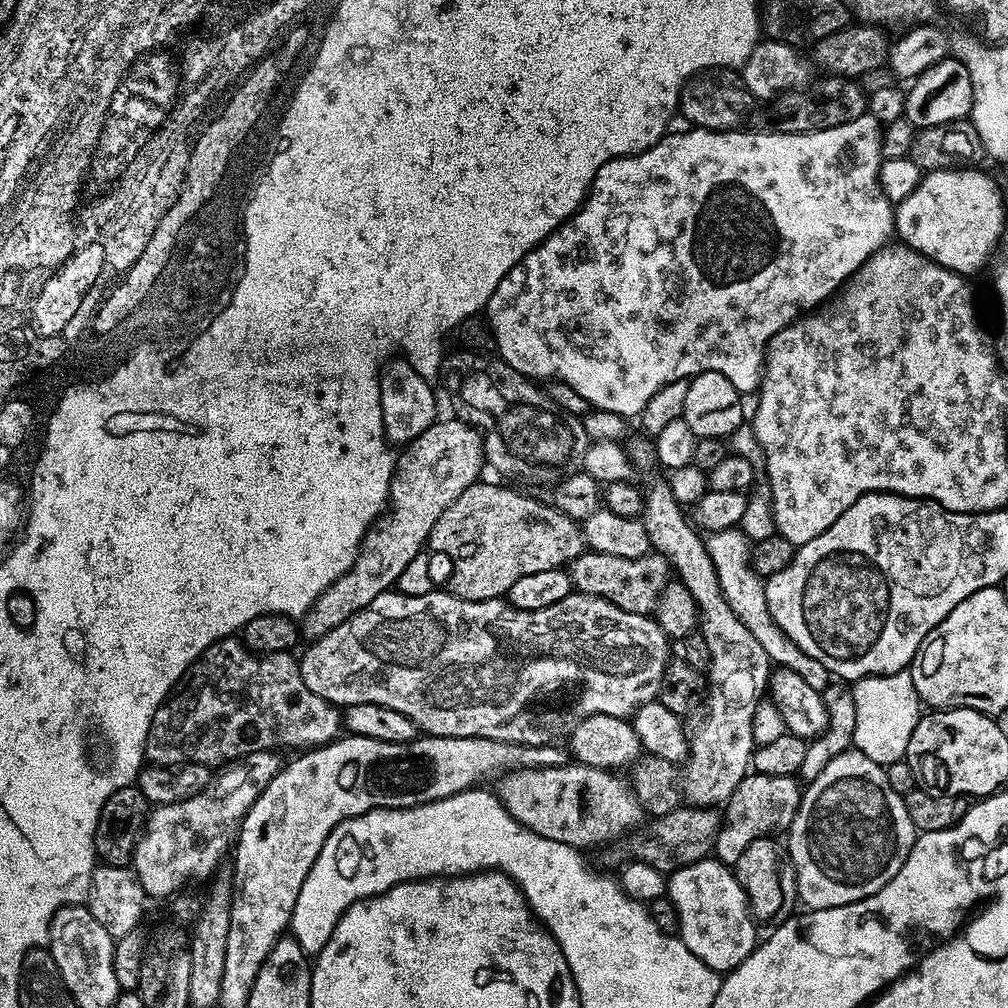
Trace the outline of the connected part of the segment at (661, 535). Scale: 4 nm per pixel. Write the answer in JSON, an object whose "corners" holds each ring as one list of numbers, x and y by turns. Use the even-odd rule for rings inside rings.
{"corners":[[667,479,654,481,643,489,643,497,642,519,652,548,668,559,680,583,690,590,690,598,696,603,698,631,709,646,706,695,699,709,686,720,688,759,682,764,682,796,697,808,716,808,727,804,738,782,749,775,754,751,754,706,765,699,770,684,770,661,754,634,750,634,738,620,738,614,730,610,718,586,718,574,704,545,705,537,690,523,685,509,677,504,671,483]]}

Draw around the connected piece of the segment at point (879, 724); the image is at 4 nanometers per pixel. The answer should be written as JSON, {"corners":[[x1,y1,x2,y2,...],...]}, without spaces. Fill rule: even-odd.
{"corners":[[911,671,895,672,889,676,864,676,851,685,851,690,854,710,858,712,852,739,855,751,885,766,905,759,910,734,914,734,914,726,918,726,922,715,922,701,914,690]]}

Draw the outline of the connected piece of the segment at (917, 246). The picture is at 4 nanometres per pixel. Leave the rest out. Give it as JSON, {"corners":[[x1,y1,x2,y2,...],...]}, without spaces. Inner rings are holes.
{"corners":[[976,166,925,171,920,181,894,208,894,232,908,247,952,272,976,272,992,256,1004,232,1004,196]]}

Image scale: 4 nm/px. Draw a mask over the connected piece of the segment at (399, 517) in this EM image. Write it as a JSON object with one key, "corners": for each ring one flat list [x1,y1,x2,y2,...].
{"corners":[[457,418,443,420,432,424,419,438,409,441,403,447,403,453,397,455,389,492,390,518,382,516,373,523,351,570,336,579,302,617,305,641,322,638,322,634,334,630,334,626,342,626,346,618,370,606,378,594,389,591,407,563,423,551,434,523,446,506,479,479,478,474,486,464,480,430]]}

